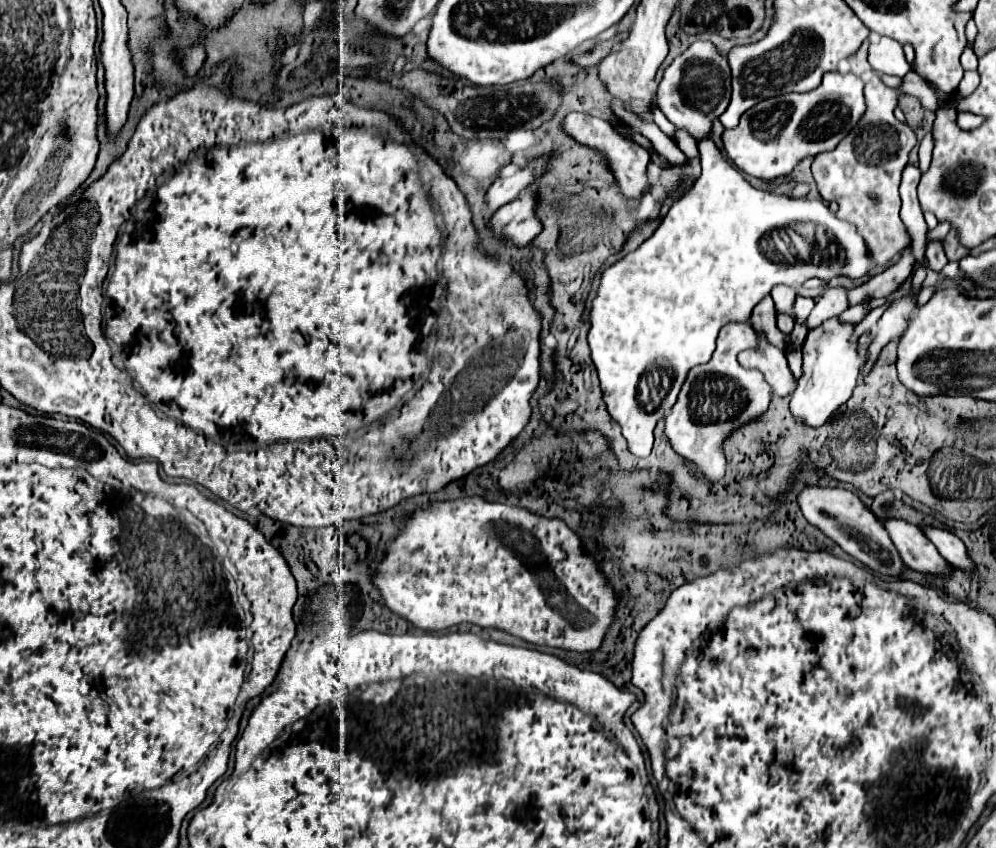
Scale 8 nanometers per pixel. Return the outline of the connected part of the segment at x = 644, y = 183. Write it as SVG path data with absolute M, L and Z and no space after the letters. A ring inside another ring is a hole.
M569 113L563 123L561 123L561 129L571 137L575 139L579 145L583 147L589 147L593 151L599 153L599 157L603 159L605 167L613 173L619 189L621 189L621 195L625 199L641 199L647 189L649 189L649 175L647 175L647 165L651 163L651 151L637 145L635 141L627 141L623 135L615 133L615 129L611 127L611 123L599 119L599 117L593 117L593 115L587 115L587 113Z

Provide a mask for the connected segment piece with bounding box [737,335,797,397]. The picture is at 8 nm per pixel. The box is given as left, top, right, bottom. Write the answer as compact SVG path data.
M759 335L759 349L757 351L742 351L738 354L737 359L743 367L761 369L765 375L765 381L771 385L775 395L789 397L795 391L797 379L787 365L785 351L767 343L763 335Z

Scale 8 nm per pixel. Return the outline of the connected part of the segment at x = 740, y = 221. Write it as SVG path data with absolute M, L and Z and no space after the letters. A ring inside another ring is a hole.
M705 137L697 141L697 147L703 171L691 191L685 193L689 197L697 195L697 199L675 201L667 217L645 243L641 243L633 253L627 253L623 259L603 271L595 295L595 305L591 309L589 347L591 359L599 373L603 401L609 415L619 423L631 453L637 457L649 455L657 421L677 401L677 393L687 377L687 371L711 359L717 333L727 321L749 321L753 307L763 301L775 285L799 287L811 277L849 277L851 281L857 281L871 275L879 267L871 259L867 243L859 235L857 227L849 221L839 219L821 201L789 199L783 193L759 191L751 187L731 163L723 159L713 141ZM797 221L809 221L821 227L821 231L827 233L833 243L825 247L815 247L817 251L809 253L809 257L807 251L791 253L787 229Z

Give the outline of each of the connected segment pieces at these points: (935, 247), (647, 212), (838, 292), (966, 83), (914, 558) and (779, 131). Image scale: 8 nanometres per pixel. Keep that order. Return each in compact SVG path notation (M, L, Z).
M929 241L929 243L927 243L927 253L925 253L925 257L927 257L929 269L933 269L935 273L939 273L939 271L949 263L947 257L945 257L945 251L943 251L941 241Z
M647 194L642 198L641 204L638 208L638 212L644 214L643 218L640 219L640 222L645 224L647 220L654 220L658 216L660 209L661 203L655 202L652 199L652 195Z
M829 289L811 311L806 325L808 330L819 327L823 321L837 317L841 311L847 309L847 295L845 289Z
M965 71L965 77L963 77L959 83L957 91L961 93L963 97L969 96L977 89L979 83L979 73L975 73L975 71Z
M883 519L887 525L887 531L891 533L891 539L895 541L895 547L899 549L899 555L903 557L905 565L929 575L943 575L947 577L953 569L951 565L939 555L937 547L923 537L923 531L903 519Z
M829 71L823 75L821 85L809 93L785 93L785 95L765 99L755 107L747 109L741 115L741 123L735 129L723 131L725 153L741 171L757 179L775 179L779 175L789 175L801 159L815 157L823 151L835 149L839 141L847 137L849 131L861 121L861 117L867 111L863 87L865 87L865 81L853 73L841 75L839 71Z

